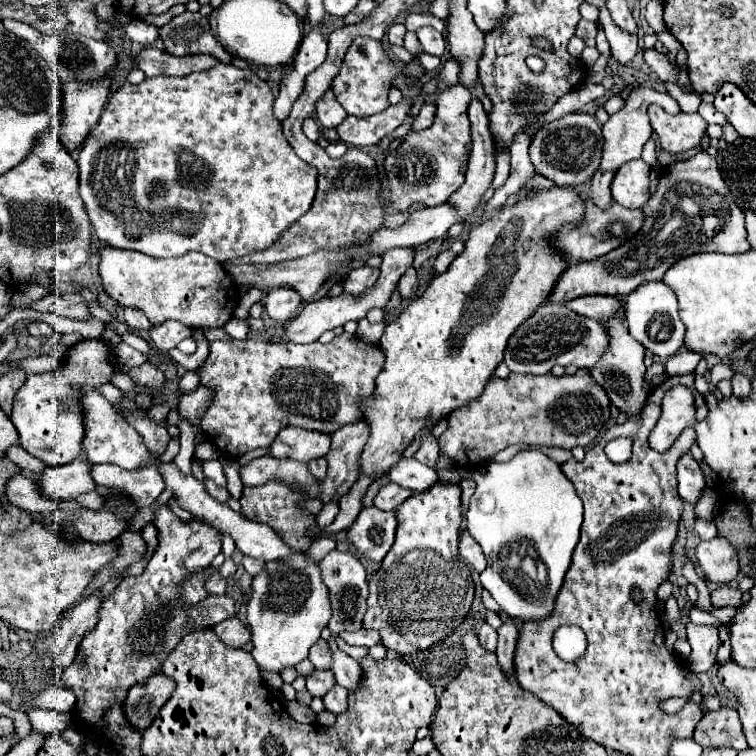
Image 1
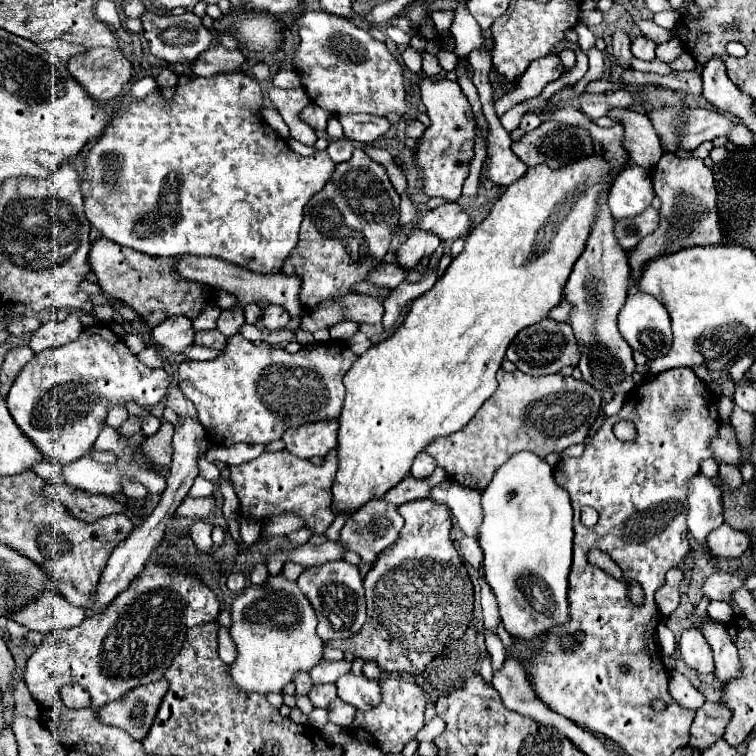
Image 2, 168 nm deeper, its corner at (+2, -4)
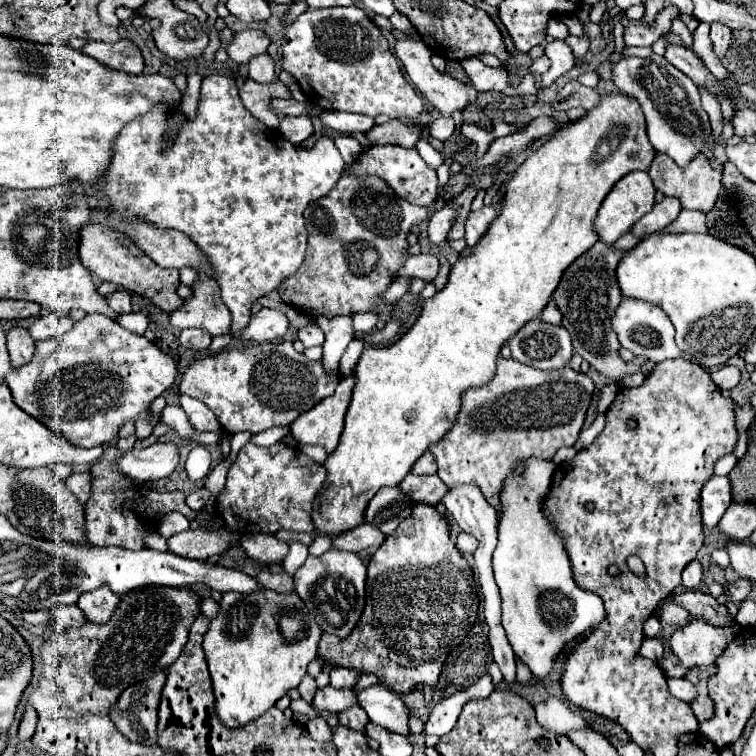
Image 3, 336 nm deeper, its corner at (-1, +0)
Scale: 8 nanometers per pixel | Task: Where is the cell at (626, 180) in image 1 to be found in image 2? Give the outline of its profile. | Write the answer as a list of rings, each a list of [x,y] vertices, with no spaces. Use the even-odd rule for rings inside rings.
[[[629,164],[621,174],[615,176],[609,188],[609,208],[615,220],[641,214],[653,200],[651,176],[645,168]]]

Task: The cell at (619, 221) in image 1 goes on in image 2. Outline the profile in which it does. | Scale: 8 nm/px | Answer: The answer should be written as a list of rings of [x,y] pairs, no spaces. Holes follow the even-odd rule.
[[[647,208],[645,212],[641,212],[641,216],[629,220],[617,220],[615,222],[617,242],[625,252],[629,252],[639,244],[641,238],[651,234],[653,228],[657,228],[657,224],[659,224],[659,214],[655,208]]]

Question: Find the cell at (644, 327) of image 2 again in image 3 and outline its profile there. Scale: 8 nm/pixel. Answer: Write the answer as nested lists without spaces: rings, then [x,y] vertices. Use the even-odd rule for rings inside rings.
[[[622,298],[620,306],[616,308],[616,312],[612,316],[612,330],[616,332],[616,336],[620,340],[620,346],[630,350],[638,358],[662,362],[662,360],[668,360],[668,358],[679,357],[698,364],[692,356],[678,350],[678,346],[674,342],[672,322],[668,320],[668,316],[658,306],[654,306],[650,302],[634,300],[634,298]]]

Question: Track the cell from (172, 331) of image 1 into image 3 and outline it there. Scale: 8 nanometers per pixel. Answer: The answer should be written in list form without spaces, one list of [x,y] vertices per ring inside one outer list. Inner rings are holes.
[[[198,274],[198,280],[192,284],[192,296],[170,314],[174,328],[202,328],[212,336],[222,336],[230,332],[228,308],[220,298],[220,286],[216,280],[206,274]]]

